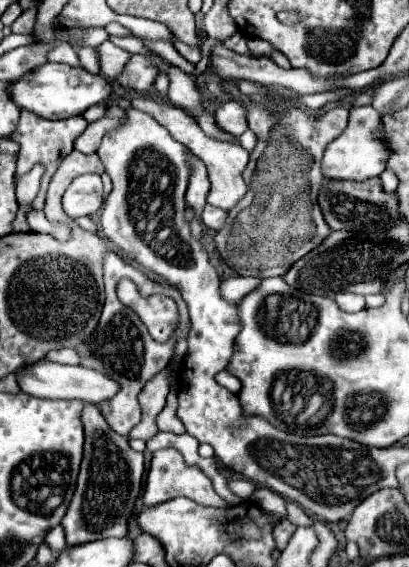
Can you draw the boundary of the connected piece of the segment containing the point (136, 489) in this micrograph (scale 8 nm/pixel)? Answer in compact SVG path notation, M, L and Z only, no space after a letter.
M84 402L82 410L84 426L84 456L80 464L78 484L74 498L62 518L62 528L66 532L66 544L76 546L102 538L122 538L126 536L126 522L134 510L134 502L142 488L144 456L130 448L128 438L116 434L108 422L104 422L100 410Z

